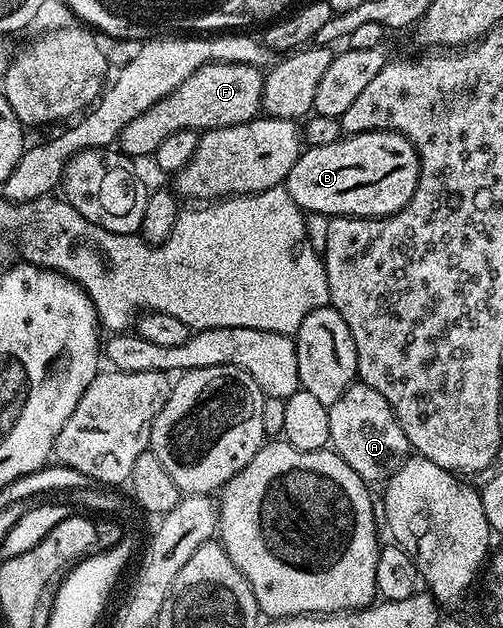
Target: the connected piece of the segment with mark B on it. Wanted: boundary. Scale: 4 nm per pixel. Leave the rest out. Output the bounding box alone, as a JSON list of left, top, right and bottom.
[283,132,421,220]

